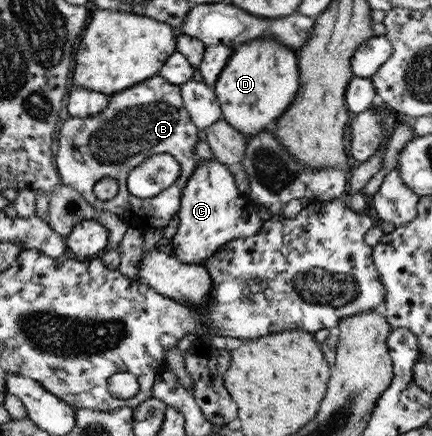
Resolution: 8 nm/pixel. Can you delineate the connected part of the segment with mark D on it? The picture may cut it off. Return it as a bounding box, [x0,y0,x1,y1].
[213,38,300,140]

